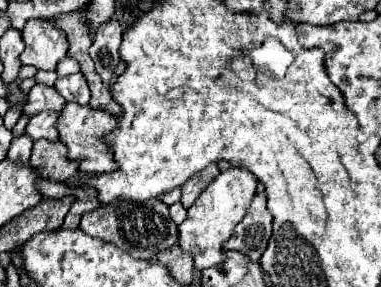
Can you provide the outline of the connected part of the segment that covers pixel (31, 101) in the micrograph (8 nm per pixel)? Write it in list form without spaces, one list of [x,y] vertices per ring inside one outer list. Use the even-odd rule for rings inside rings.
[[[35,84],[31,88],[31,92],[27,94],[27,104],[23,106],[23,114],[27,116],[35,116],[43,110],[49,112],[61,112],[65,100],[63,96],[59,96],[59,92],[55,88],[43,86],[43,84]]]

